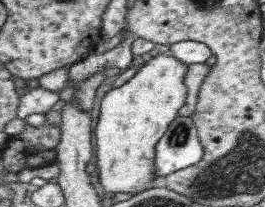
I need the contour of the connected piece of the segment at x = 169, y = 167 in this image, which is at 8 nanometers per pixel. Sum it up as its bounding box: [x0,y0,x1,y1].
[153,115,202,182]

